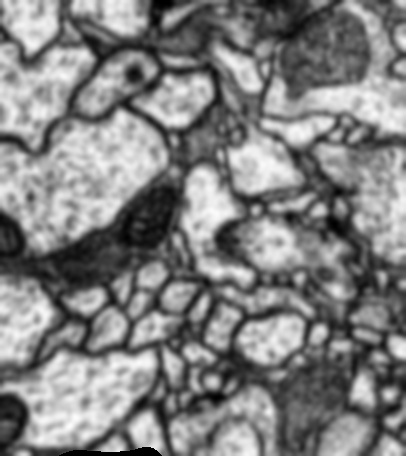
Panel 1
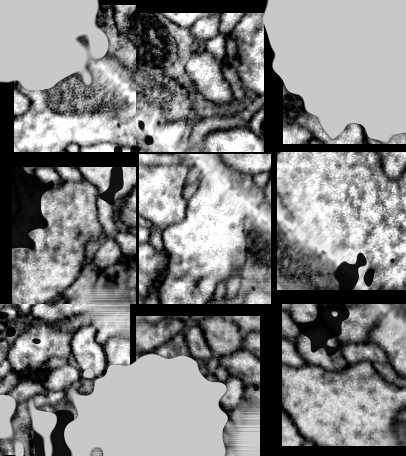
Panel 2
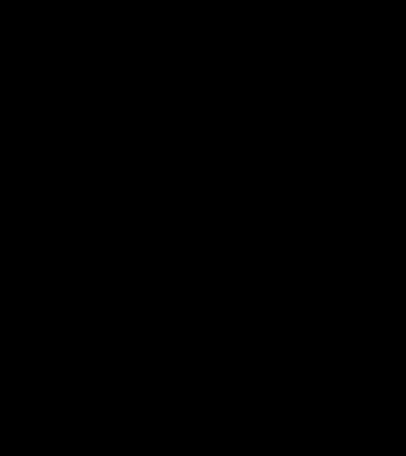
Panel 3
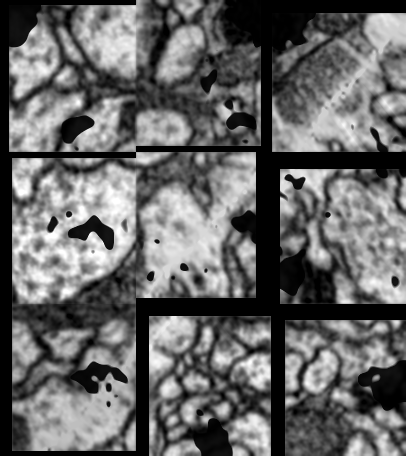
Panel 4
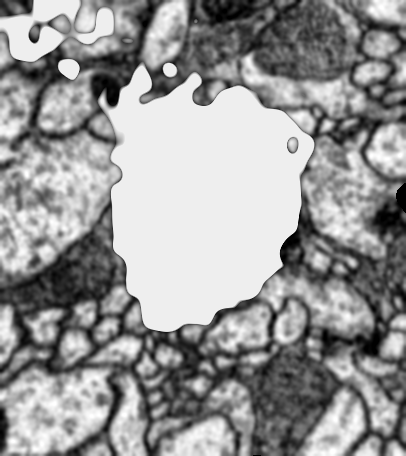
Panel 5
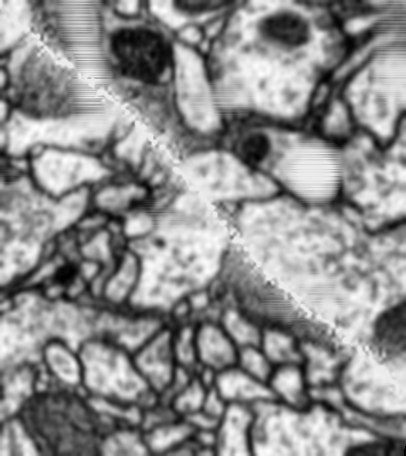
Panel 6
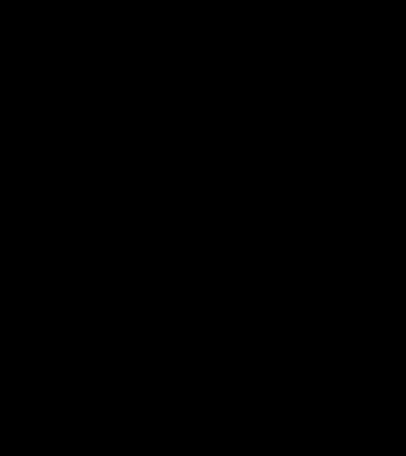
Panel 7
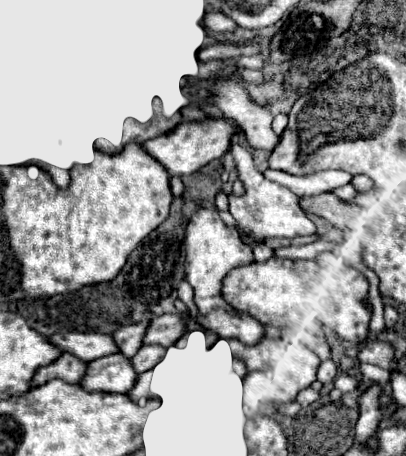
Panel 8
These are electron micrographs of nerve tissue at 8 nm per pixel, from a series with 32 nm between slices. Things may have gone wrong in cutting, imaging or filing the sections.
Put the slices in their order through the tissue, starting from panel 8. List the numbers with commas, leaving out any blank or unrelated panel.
8, 1, 2, 4, 5, 6

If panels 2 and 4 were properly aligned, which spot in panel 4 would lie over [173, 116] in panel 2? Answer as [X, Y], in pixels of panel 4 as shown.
[222, 89]

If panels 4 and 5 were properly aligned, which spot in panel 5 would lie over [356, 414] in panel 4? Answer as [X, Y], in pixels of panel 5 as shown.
[336, 360]

